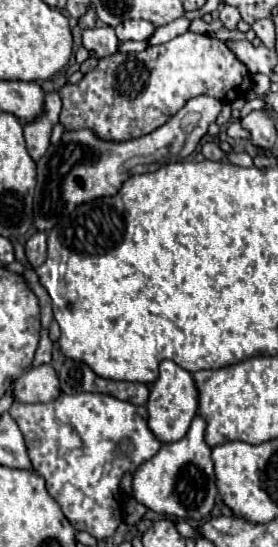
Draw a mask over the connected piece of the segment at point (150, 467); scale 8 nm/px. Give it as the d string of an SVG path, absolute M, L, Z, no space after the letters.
M197 415L187 435L175 443L165 443L133 473L133 497L147 509L179 519L203 519L215 505L217 487L211 461L211 449L205 443L205 421Z

